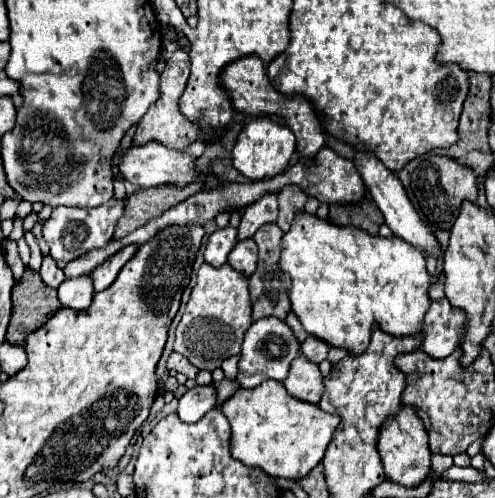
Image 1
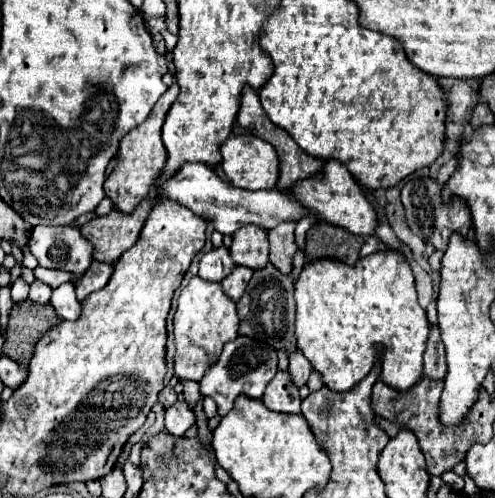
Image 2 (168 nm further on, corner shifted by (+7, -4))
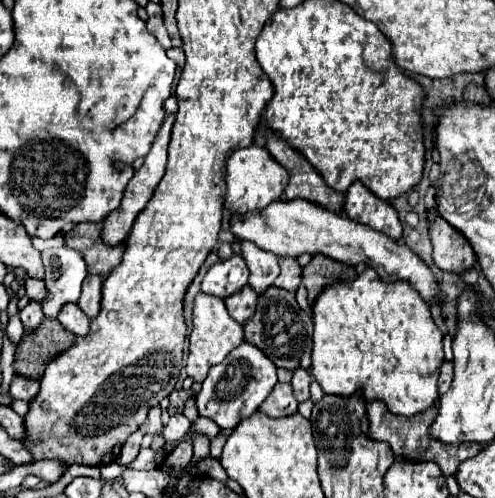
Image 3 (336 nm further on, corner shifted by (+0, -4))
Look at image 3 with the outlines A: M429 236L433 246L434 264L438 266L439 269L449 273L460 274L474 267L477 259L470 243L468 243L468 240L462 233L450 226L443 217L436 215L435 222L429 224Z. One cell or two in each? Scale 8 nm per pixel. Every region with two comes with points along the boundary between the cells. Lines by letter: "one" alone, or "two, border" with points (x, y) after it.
A: one

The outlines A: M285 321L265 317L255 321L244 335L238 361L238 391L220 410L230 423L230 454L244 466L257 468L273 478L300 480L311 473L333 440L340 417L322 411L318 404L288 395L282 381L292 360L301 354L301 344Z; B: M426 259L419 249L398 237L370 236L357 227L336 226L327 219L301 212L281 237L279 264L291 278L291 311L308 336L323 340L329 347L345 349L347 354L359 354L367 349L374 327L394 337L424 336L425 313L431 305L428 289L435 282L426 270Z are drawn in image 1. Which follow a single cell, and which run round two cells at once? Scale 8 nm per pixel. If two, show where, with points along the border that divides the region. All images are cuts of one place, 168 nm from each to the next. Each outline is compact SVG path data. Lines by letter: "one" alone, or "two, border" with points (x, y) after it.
A: two, border (281, 382), (274, 379), (266, 379), (250, 388), (239, 388)
B: one

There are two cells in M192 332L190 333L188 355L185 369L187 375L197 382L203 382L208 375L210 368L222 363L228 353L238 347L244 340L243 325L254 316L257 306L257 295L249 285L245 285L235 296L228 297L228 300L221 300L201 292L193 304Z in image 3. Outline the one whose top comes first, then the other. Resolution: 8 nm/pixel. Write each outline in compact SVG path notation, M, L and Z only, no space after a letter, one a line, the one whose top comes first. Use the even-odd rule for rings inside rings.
M245 285L235 296L228 297L224 300L228 314L232 320L237 321L240 325L245 325L249 318L254 316L257 306L257 295L249 285Z
M201 292L195 297L193 305L193 328L188 337L190 352L185 369L187 375L194 379L194 381L203 382L211 367L222 363L232 349L235 349L235 347L238 347L240 343L245 341L244 330L243 326L237 323L237 321L232 320L232 317L228 314L224 300Z

